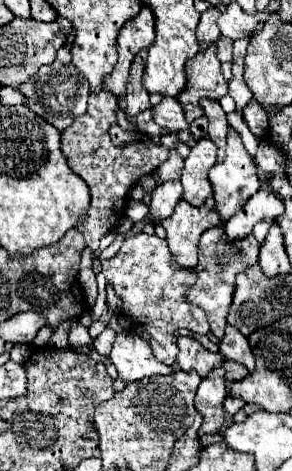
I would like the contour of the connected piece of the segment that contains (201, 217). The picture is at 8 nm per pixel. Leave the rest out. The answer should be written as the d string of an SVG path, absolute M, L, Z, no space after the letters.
M206 198L206 202L196 208L188 202L180 200L170 218L160 222L166 230L166 242L176 262L182 268L196 268L198 262L198 240L202 230L208 230L220 224L220 216L214 206L214 198Z

